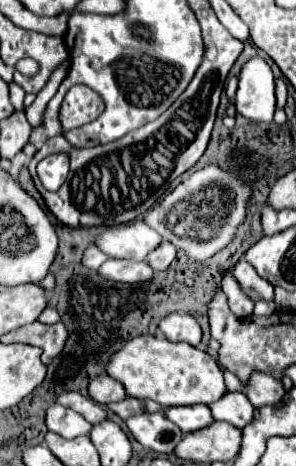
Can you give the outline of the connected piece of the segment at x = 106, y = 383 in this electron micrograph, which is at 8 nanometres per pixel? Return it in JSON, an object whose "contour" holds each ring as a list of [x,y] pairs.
{"contour":[[[101,373],[99,377],[95,377],[91,383],[89,383],[89,395],[93,401],[97,403],[113,403],[113,401],[121,401],[125,399],[125,389],[119,381],[115,381],[113,377],[109,377],[107,373]]]}

